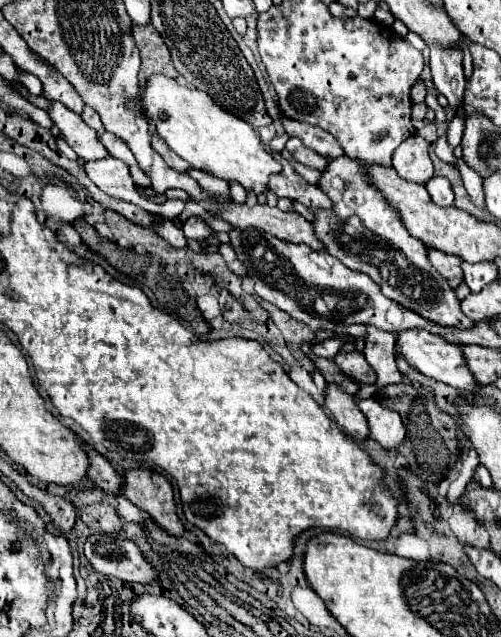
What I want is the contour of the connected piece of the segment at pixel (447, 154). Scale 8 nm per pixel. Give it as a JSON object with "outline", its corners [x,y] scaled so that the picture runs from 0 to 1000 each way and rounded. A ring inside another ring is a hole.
{"outline":[[[884,207],[868,226],[872,226],[872,245],[876,245],[884,254],[912,254],[912,248],[904,245],[904,232],[900,232],[896,223],[892,223],[892,207]]]}

